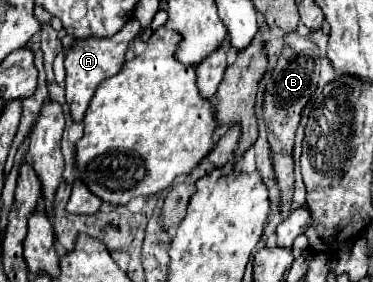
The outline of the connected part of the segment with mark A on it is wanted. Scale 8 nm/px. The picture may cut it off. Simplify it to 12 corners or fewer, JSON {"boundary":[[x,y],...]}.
{"boundary":[[138,20],[66,54],[66,102],[82,122],[98,84],[118,74]]}

